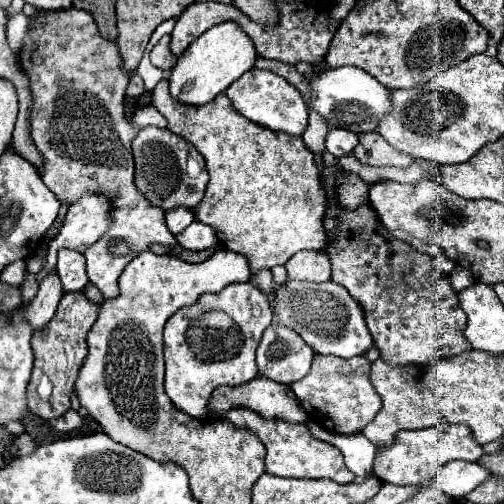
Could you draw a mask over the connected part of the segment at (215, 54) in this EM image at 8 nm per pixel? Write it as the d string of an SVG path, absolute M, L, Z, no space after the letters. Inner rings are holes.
M224 22L208 32L204 32L192 46L188 46L174 64L168 84L174 100L188 106L202 106L214 100L220 92L224 92L234 80L238 80L244 72L254 68L256 50L252 40L244 34L244 30L234 22Z

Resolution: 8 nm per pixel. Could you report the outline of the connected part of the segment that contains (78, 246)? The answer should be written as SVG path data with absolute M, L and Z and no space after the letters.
M102 194L82 196L76 204L68 208L64 226L60 234L48 246L48 264L36 274L40 282L48 273L56 268L58 250L68 248L76 252L84 252L86 246L94 244L102 232L110 226L110 200Z

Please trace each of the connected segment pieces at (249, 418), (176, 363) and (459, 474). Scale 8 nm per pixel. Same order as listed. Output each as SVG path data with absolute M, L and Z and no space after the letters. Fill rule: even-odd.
M232 408L230 412L224 412L220 418L228 420L236 428L250 430L260 438L260 442L266 448L266 472L282 478L328 478L338 484L350 484L354 482L354 474L346 468L342 452L318 438L314 438L306 424L292 424L276 418L264 418L252 412L250 408Z
M250 282L242 284L230 284L224 290L216 294L202 294L196 304L186 306L184 310L176 312L172 318L168 318L166 328L164 328L164 360L166 360L166 394L174 402L174 406L194 418L206 418L208 416L208 402L212 398L212 392L218 386L240 386L256 378L258 368L256 368L256 348L260 344L262 332L268 328L272 322L272 310L268 306L268 298ZM252 304L260 306L260 316L252 316L250 306ZM232 320L236 320L236 328L244 332L244 348L240 348L240 336L236 336L236 328L232 328Z
M454 460L448 462L438 476L438 486L442 492L446 492L452 498L462 500L468 492L472 492L476 486L480 486L484 480L488 480L488 470L480 468L476 462L464 462Z

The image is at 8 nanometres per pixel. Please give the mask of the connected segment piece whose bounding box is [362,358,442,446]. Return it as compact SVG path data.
M378 358L372 364L372 384L376 392L382 396L382 410L378 416L362 430L362 434L372 444L390 444L394 434L400 430L420 430L430 428L441 422L442 416L436 408L436 400L432 390L424 382L424 368L422 366L392 366L386 360Z

